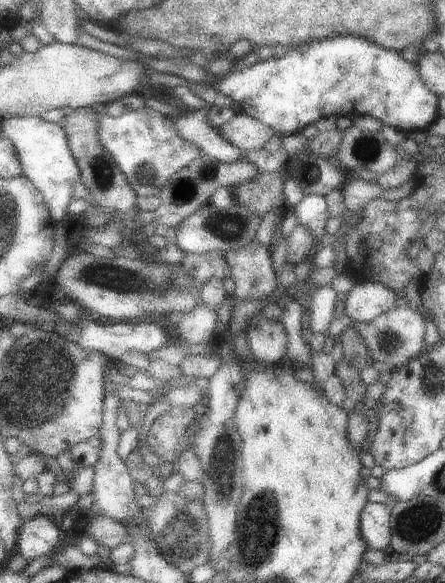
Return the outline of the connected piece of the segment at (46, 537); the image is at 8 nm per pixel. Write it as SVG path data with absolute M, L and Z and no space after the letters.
M42 514L24 520L18 530L16 552L28 560L56 552L60 544L58 521Z

